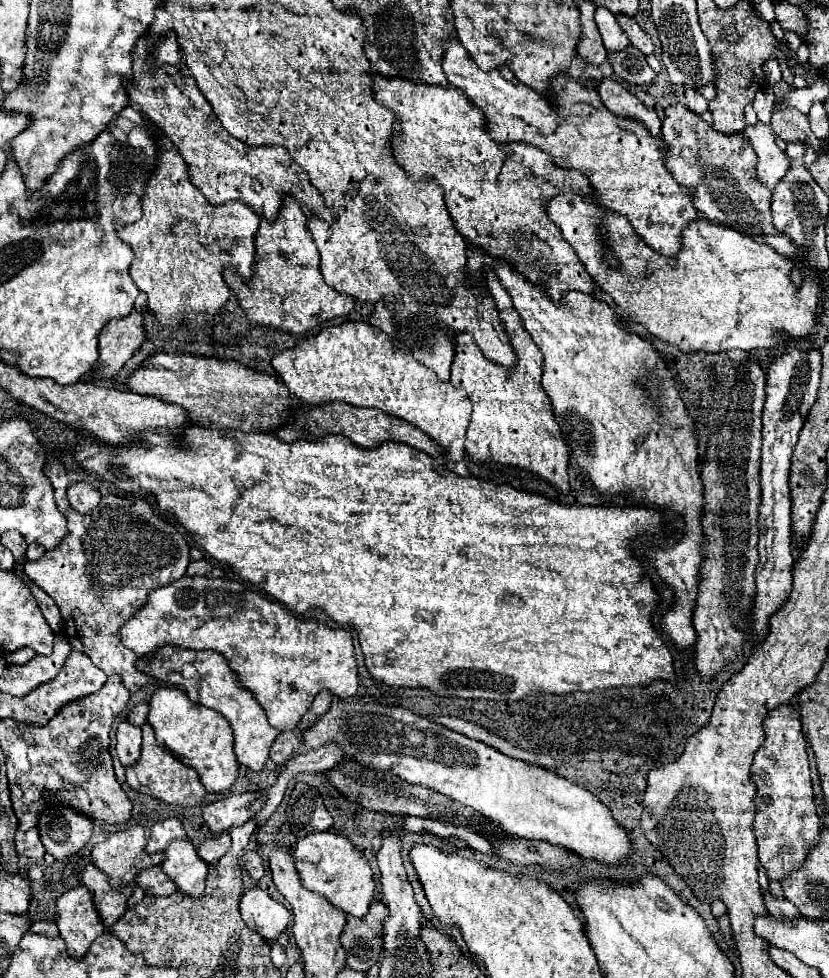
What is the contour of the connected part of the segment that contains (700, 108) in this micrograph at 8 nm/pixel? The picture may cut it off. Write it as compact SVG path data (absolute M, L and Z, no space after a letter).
M687 88L687 90L685 90L685 98L687 98L687 106L689 106L691 112L695 112L697 116L701 116L703 112L707 112L707 102L705 102L705 98L703 98L697 90Z

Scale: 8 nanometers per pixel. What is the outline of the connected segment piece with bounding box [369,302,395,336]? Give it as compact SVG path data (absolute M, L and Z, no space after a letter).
M377 302L377 304L375 304L375 312L373 312L373 314L371 314L371 318L369 318L369 324L379 326L379 328L383 328L383 332L387 332L389 336L393 336L395 328L393 328L391 320L393 320L391 312L383 306L383 302Z

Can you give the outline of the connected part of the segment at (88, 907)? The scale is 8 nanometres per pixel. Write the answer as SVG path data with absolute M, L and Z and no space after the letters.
M75 886L57 898L57 926L59 926L61 938L67 944L67 952L73 958L83 958L91 942L105 932L101 918L93 906L93 894L85 886Z

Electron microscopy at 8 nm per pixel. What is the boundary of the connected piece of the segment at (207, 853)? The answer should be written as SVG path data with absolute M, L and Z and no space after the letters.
M221 834L221 836L213 838L213 840L203 842L201 848L197 850L197 854L199 854L207 864L211 864L211 862L219 860L229 848L231 848L231 838L229 838L229 834Z

